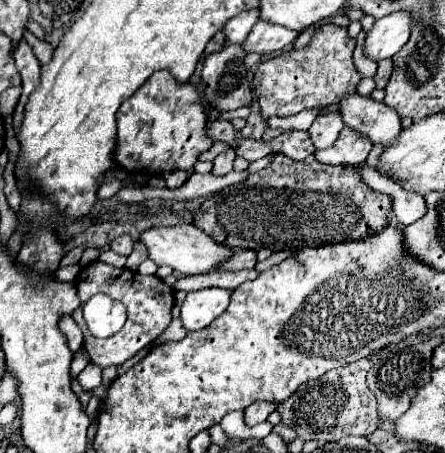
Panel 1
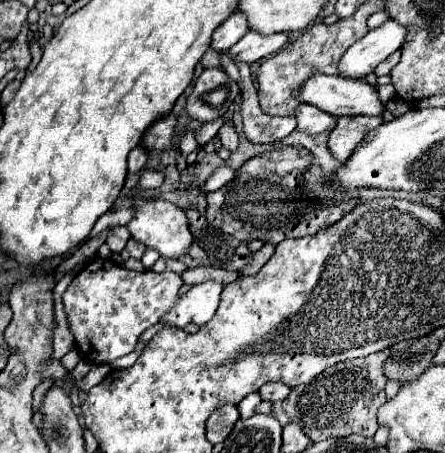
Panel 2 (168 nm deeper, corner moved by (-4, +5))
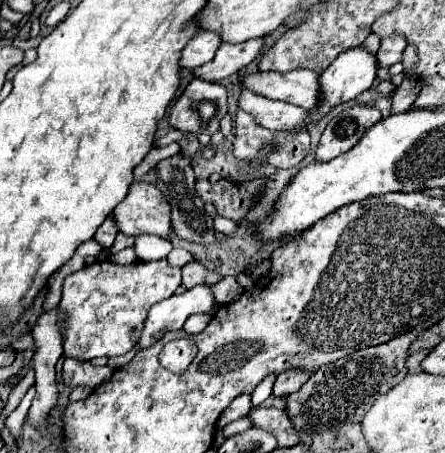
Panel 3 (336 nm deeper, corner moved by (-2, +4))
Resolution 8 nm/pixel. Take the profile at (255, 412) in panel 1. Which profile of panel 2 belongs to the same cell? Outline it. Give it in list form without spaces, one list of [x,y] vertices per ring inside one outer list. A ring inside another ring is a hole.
[[[266,383],[262,385],[262,389],[258,391],[262,401],[270,401],[270,403],[276,403],[276,401],[282,401],[288,397],[290,393],[290,387],[282,385],[282,383]]]

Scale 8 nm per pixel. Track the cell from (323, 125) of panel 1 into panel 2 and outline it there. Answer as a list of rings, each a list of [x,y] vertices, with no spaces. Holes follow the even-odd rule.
[[[308,103],[298,107],[296,119],[298,119],[296,129],[302,133],[308,133],[308,135],[320,135],[324,131],[332,131],[338,123],[338,117],[334,117],[314,105],[308,105]]]

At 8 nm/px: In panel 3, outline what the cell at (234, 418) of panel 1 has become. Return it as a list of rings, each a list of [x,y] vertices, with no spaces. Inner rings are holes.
[[[268,374],[268,376],[256,386],[256,390],[252,392],[252,404],[254,404],[254,406],[260,406],[260,404],[272,394],[274,380],[276,380],[276,374]]]

